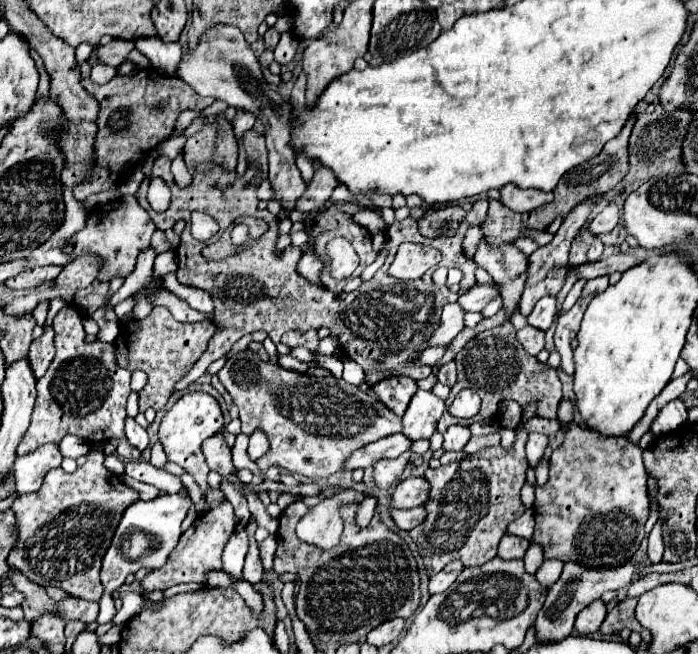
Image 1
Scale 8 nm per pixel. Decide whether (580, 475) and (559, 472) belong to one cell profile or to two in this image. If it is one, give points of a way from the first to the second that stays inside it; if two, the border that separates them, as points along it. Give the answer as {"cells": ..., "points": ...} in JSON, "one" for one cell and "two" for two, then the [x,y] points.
{"cells":"one","points":[[570,473]]}

